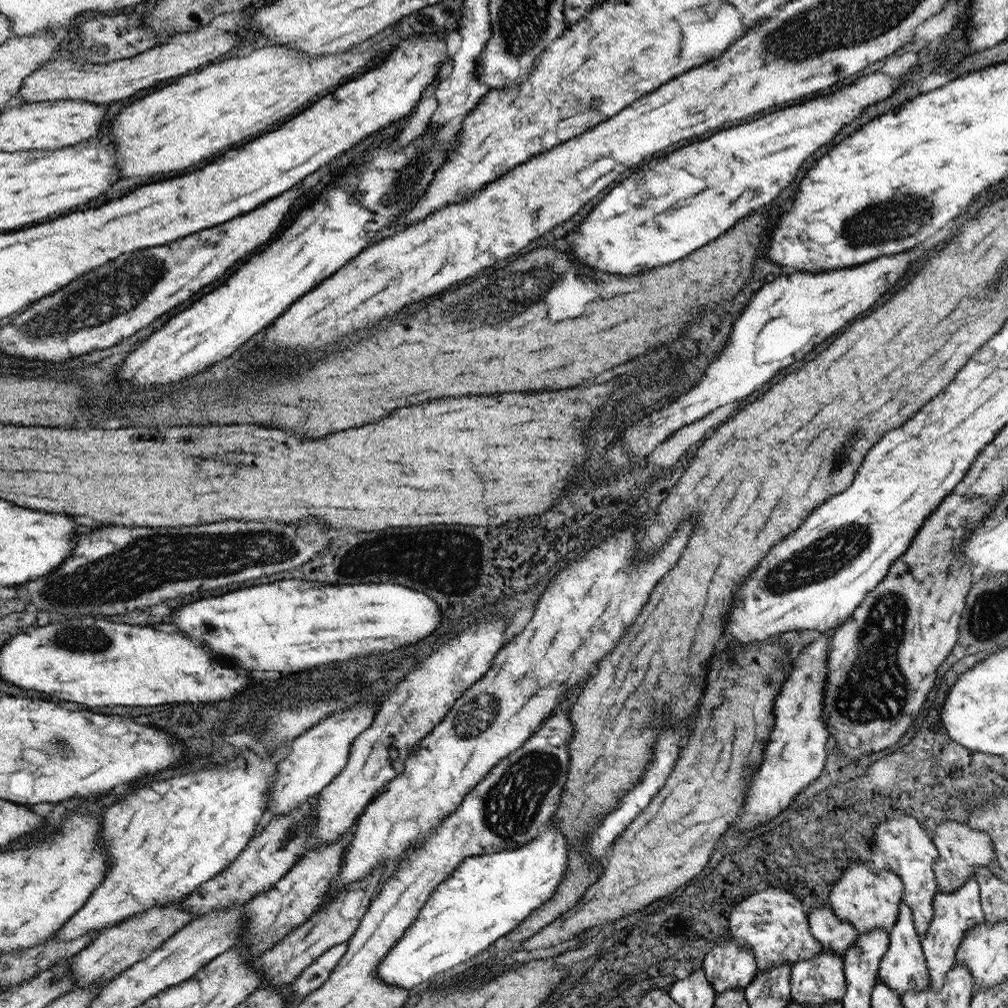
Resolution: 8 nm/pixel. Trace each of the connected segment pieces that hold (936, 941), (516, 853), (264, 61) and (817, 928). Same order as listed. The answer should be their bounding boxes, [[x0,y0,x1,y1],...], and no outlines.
[[921,876,985,990],[377,821,569,989],[108,38,378,180],[807,905,859,957]]

